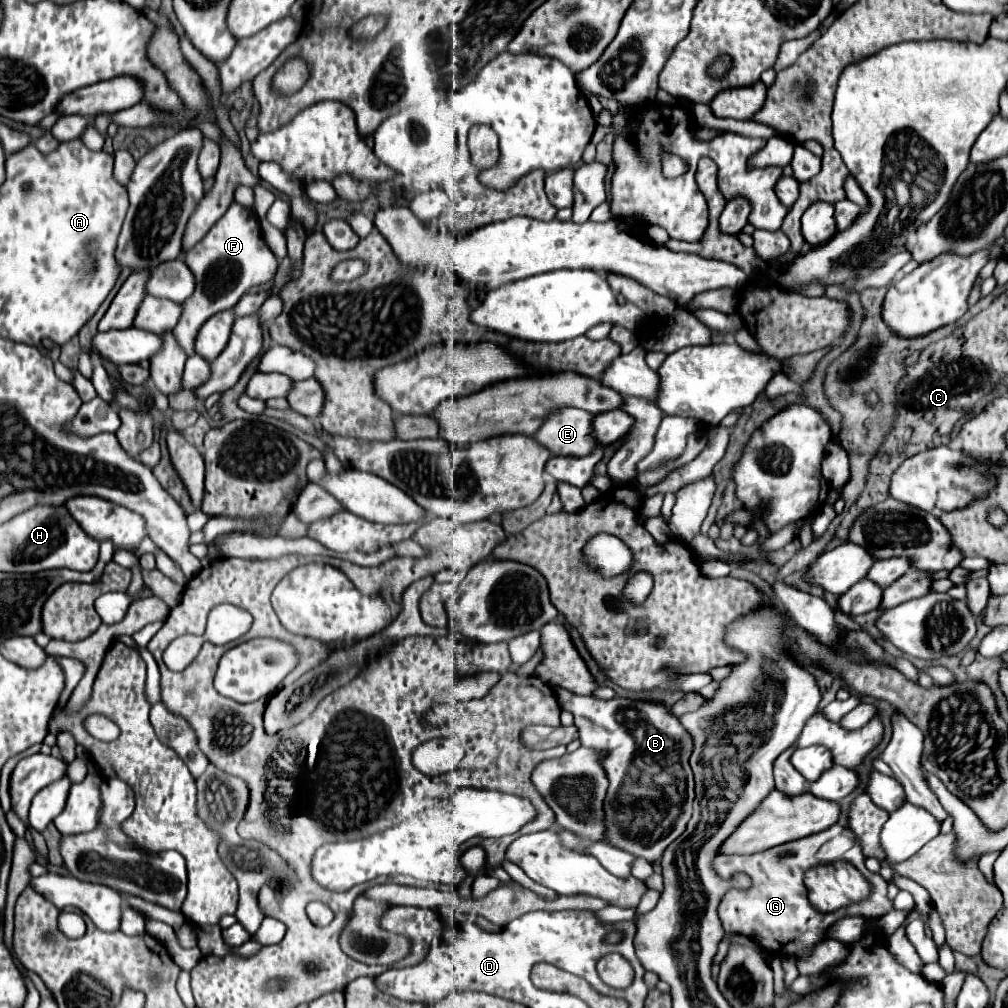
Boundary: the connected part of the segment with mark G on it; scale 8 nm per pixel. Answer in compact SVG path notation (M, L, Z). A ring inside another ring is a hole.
M815 833L797 841L789 841L783 845L777 845L773 849L753 853L753 855L719 855L713 859L713 869L721 879L729 879L735 871L743 871L751 877L753 885L747 891L741 889L729 889L719 907L719 917L723 921L723 927L727 933L739 933L755 939L763 949L767 949L767 937L779 943L779 953L785 957L803 957L815 943L823 939L823 931L835 923L837 919L845 915L861 915L869 921L883 917L893 909L893 903L887 899L887 883L877 875L869 873L865 869L865 857L861 853L859 845L853 845L849 851L843 853L839 860L848 861L863 873L863 877L869 881L871 891L869 897L863 901L851 903L843 909L831 911L831 913L821 913L815 909L807 897L807 887L803 885L803 875L809 867L817 865L819 861L815 859L817 849L823 843L823 835Z

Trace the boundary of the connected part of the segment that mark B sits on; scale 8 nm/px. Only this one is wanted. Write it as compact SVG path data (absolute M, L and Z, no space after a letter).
M555 687L557 699L563 709L575 715L575 725L579 729L579 741L583 747L595 751L605 751L601 767L607 775L609 787L605 795L605 837L609 845L623 849L635 857L643 857L649 863L661 859L669 843L673 843L687 827L693 813L693 771L689 767L689 753L693 749L693 739L683 729L681 721L667 711L663 703L655 701L631 701L615 697L609 701L575 695L569 689Z

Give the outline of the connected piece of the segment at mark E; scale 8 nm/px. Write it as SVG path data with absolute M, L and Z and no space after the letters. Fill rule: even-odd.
M557 409L533 433L533 439L545 445L551 455L585 457L597 447L591 435L591 419L593 415L583 409Z

